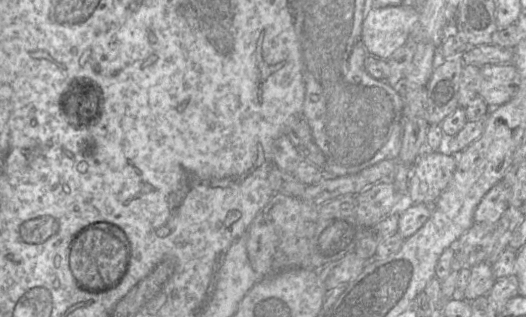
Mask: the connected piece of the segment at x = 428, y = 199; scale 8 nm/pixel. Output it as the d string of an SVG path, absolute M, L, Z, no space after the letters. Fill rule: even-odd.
M439 150L425 151L416 161L408 180L412 203L434 203L452 180L456 167L457 155Z

